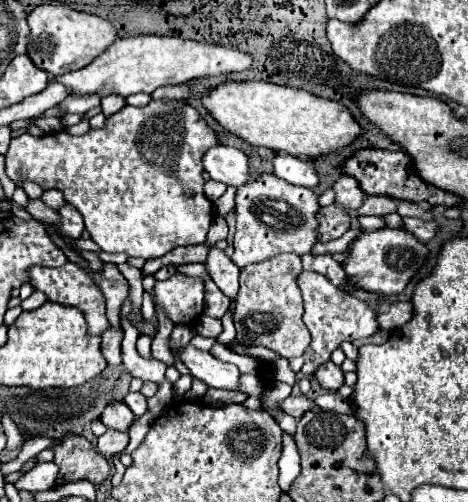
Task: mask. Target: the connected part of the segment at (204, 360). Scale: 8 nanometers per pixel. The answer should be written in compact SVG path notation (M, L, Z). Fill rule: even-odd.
M186 345L180 351L180 359L190 369L192 377L204 381L208 387L238 391L238 387L240 387L240 371L238 371L236 365L222 363L216 357L212 357L210 353L194 349L192 345Z

